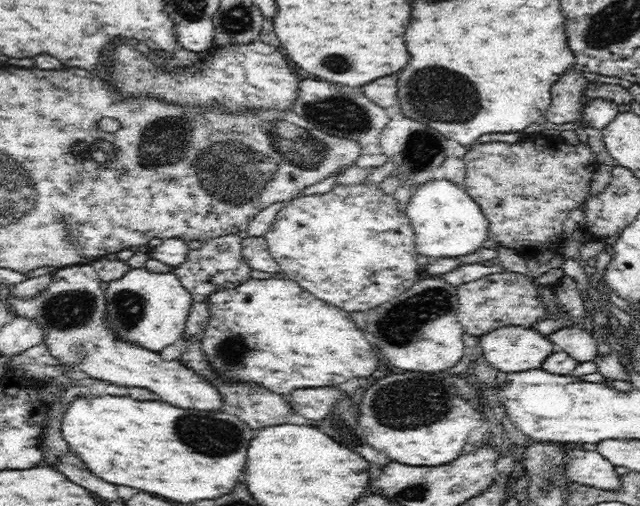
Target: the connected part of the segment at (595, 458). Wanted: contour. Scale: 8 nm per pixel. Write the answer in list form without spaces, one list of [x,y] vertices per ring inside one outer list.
[[[574,449],[567,452],[563,475],[578,482],[600,489],[618,490],[621,472],[598,451]]]

